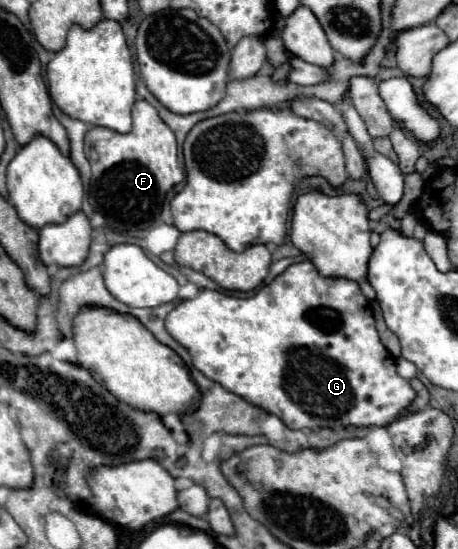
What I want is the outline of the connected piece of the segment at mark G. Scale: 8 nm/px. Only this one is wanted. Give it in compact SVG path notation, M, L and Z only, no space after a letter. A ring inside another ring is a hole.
M301 261L295 263L291 267L287 267L281 275L277 275L269 285L261 287L253 297L249 299L239 299L239 297L231 297L225 295L221 291L209 291L203 289L195 299L187 299L183 303L179 303L165 319L165 327L171 333L171 337L175 337L175 341L179 341L193 357L193 365L211 381L217 381L219 385L223 385L227 391L239 395L241 399L245 399L251 405L261 407L263 411L277 415L289 429L313 429L313 427L331 427L331 429L341 429L341 427L385 427L397 419L401 419L403 415L409 415L409 405L415 399L415 391L409 385L407 379L397 375L395 369L395 359L391 357L391 353L383 347L383 343L379 341L377 329L375 329L375 319L373 319L373 311L371 305L367 301L367 297L361 293L359 283L345 279L345 277L321 277L319 271L315 269L315 265L311 261Z

